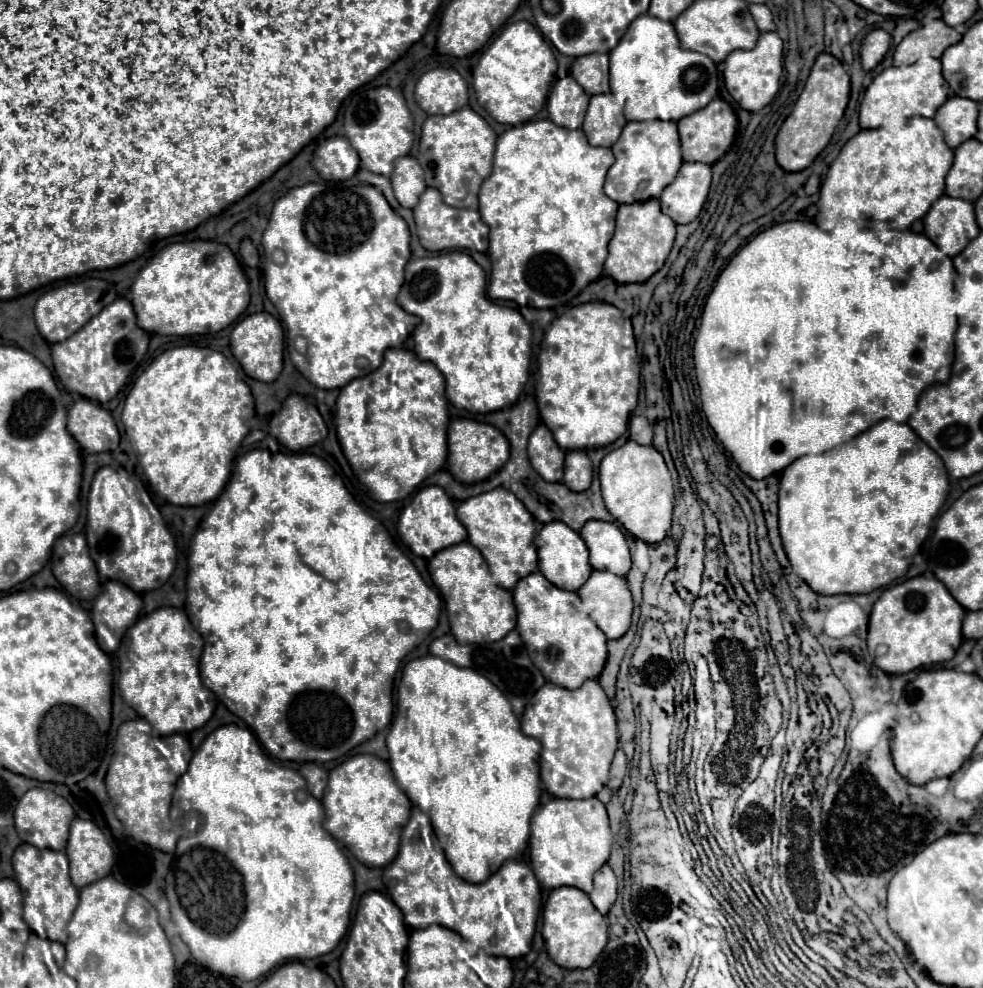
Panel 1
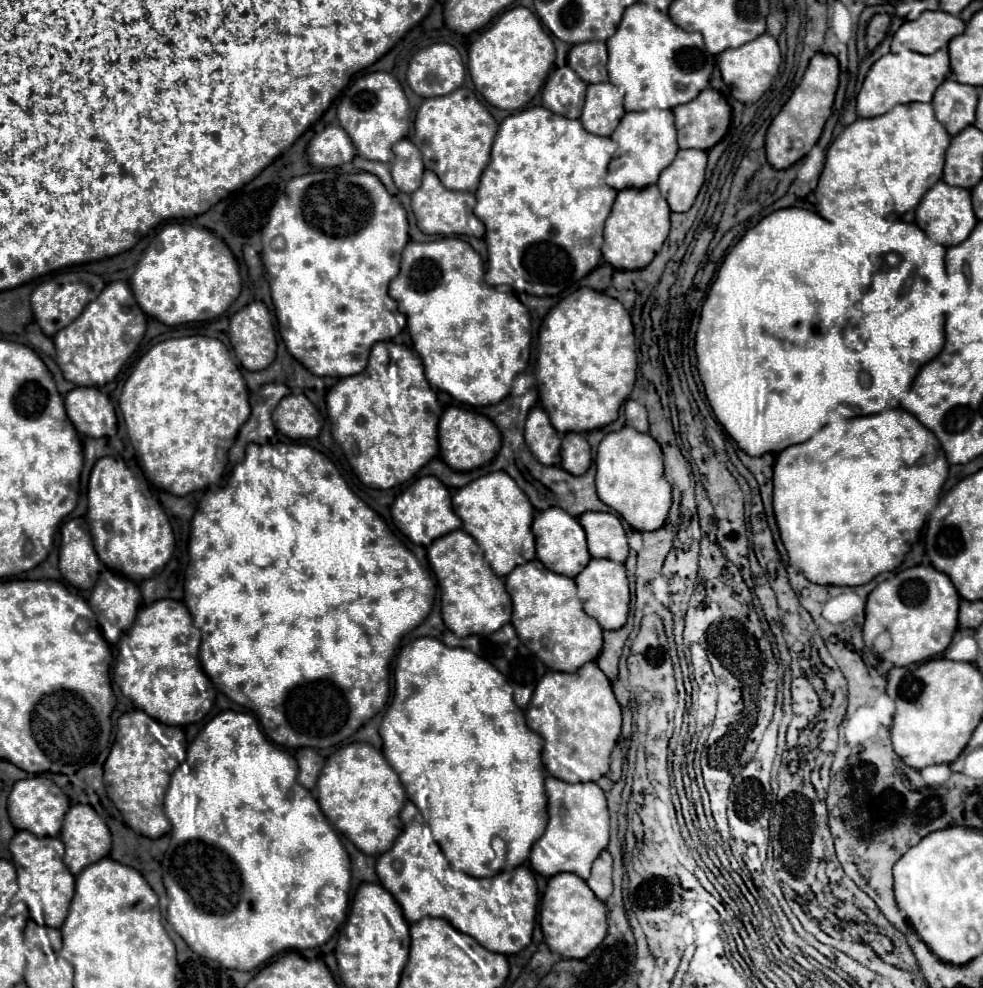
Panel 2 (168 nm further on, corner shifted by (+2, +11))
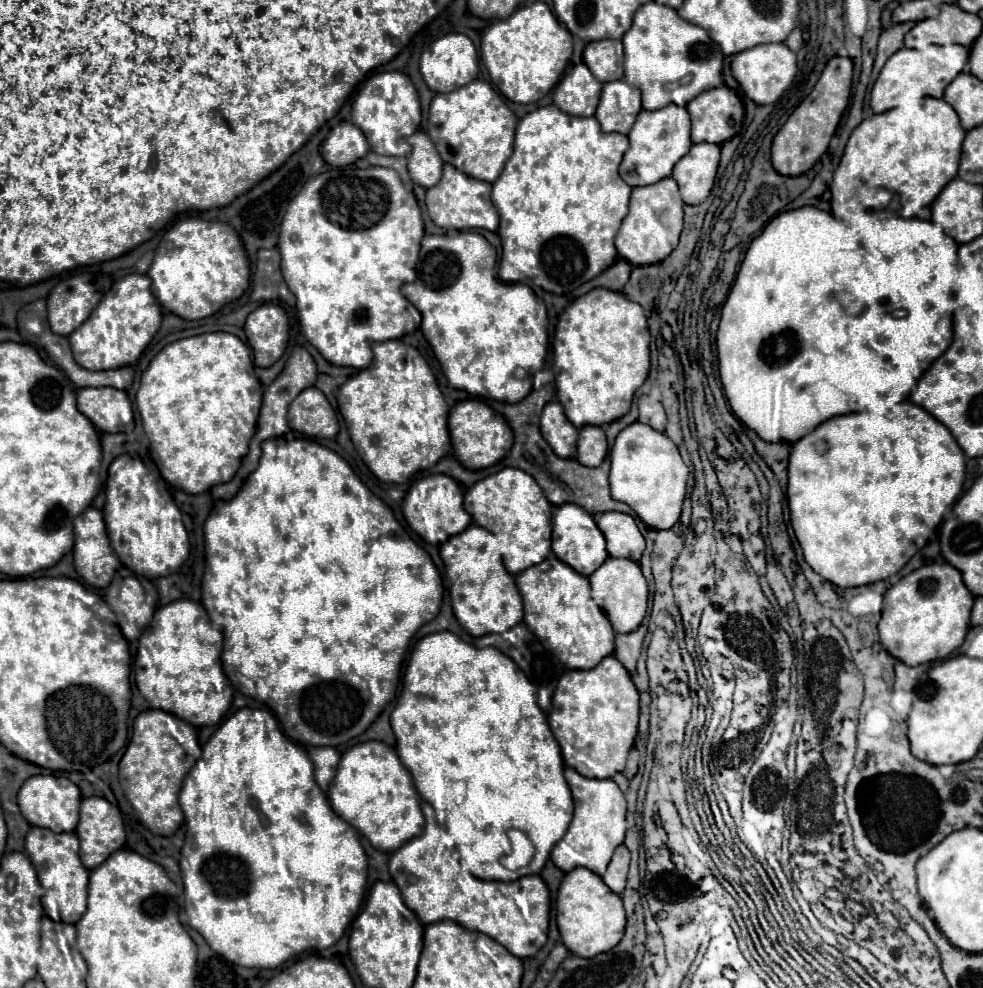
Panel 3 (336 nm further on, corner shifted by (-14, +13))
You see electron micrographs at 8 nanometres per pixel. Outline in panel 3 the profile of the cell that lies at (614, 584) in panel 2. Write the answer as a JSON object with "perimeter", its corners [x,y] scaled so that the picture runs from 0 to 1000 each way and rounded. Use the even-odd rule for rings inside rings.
{"perimeter":[[[619,564],[614,572],[610,572],[610,576],[606,576],[598,586],[602,594],[602,606],[616,620],[627,641],[641,641],[653,631],[659,616],[659,590],[647,568]]]}

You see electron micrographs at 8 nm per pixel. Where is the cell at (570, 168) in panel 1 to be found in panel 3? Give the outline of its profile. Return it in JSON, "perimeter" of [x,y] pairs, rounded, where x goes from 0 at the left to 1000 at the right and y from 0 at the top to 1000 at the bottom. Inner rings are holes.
{"perimeter":[[[566,106],[549,108],[529,122],[523,155],[501,191],[501,205],[509,216],[507,238],[511,242],[511,262],[507,269],[508,282],[515,286],[539,284],[553,295],[574,299],[604,282],[625,266],[625,240],[639,216],[643,195],[643,189],[629,177],[629,167],[637,151],[637,137],[614,135],[606,118],[576,116]]]}

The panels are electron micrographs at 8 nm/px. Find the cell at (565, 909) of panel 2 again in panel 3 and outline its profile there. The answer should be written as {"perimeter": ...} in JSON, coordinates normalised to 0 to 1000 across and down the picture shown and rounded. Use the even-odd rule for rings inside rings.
{"perimeter":[[[586,878],[570,894],[566,908],[566,934],[572,946],[572,954],[578,963],[588,969],[604,969],[608,965],[616,965],[627,959],[635,946],[635,918],[631,906],[623,904],[619,896],[610,890],[610,886],[600,880]]]}

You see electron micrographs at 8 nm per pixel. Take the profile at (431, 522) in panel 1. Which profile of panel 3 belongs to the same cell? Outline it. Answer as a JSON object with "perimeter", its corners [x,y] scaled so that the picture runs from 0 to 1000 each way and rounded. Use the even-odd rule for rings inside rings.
{"perimeter":[[[437,479],[425,485],[417,493],[415,501],[411,503],[409,519],[421,539],[425,539],[433,550],[448,552],[456,548],[456,544],[470,539],[480,529],[480,523],[472,517],[470,507],[472,507],[472,497],[460,483],[450,481],[450,479]]]}

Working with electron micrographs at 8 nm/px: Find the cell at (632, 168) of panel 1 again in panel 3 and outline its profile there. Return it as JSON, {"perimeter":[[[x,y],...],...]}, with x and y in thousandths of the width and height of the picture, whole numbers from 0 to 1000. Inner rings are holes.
{"perimeter":[[[680,106],[667,112],[651,112],[647,124],[639,135],[639,141],[641,141],[641,151],[635,155],[635,161],[631,165],[631,179],[641,189],[663,187],[675,179],[682,179],[688,163],[692,163],[704,149],[702,116],[698,108],[690,106]]]}

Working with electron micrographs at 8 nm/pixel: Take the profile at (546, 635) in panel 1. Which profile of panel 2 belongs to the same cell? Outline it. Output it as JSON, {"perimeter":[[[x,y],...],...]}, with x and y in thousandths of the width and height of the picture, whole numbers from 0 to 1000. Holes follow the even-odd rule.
{"perimeter":[[[543,566],[515,584],[515,598],[521,604],[521,633],[529,649],[557,677],[586,681],[594,671],[606,669],[612,659],[612,635],[594,620],[584,586],[566,582]]]}

